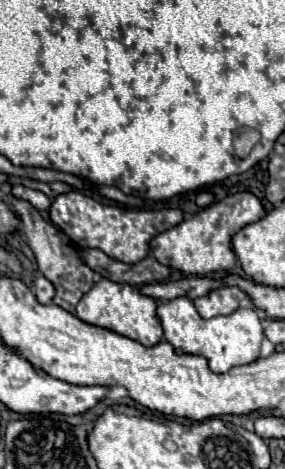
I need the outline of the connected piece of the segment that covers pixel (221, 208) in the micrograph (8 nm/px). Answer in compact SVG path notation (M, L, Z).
M235 193L215 205L201 209L197 215L181 221L179 225L155 235L151 239L153 257L167 267L179 269L187 275L207 275L215 271L231 271L235 265L235 253L231 249L231 237L247 223L255 223L265 215L261 201L253 193Z

